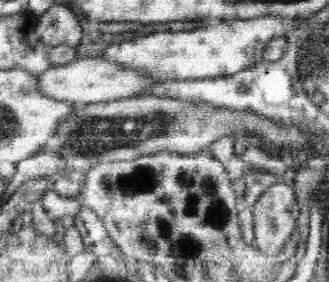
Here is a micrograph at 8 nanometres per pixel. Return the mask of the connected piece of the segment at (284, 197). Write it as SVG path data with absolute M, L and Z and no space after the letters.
M281 179L278 184L272 185L252 206L253 229L256 232L255 244L264 254L278 256L290 235L297 230L296 219L299 216L300 206L295 189L288 179Z

